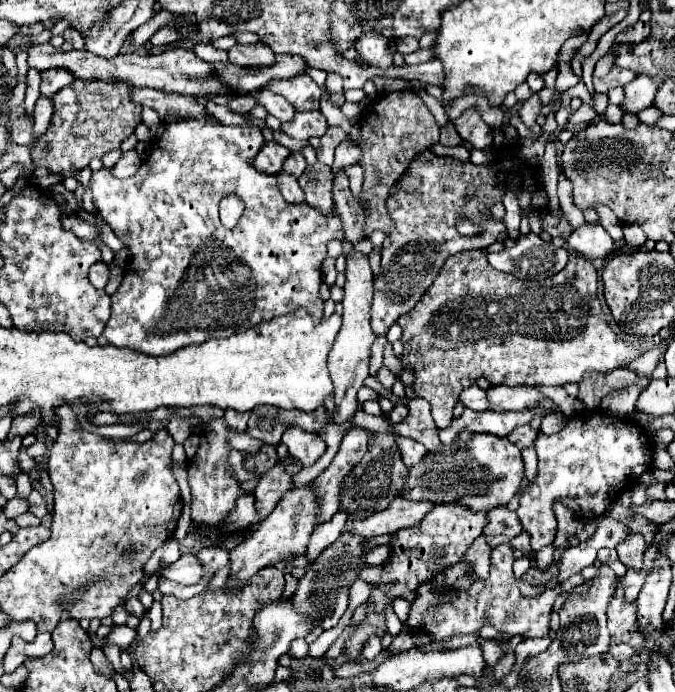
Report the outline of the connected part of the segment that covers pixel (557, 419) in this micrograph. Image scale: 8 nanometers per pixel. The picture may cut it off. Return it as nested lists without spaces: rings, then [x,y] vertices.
[[[550,413],[544,417],[540,431],[546,435],[552,435],[552,433],[558,433],[564,425],[566,425],[566,417],[562,413]]]

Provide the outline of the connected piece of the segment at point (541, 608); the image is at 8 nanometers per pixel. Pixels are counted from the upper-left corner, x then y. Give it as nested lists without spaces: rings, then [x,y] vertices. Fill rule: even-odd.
[[[502,543],[492,551],[492,565],[488,579],[478,579],[470,563],[462,557],[458,563],[454,563],[454,567],[446,567],[442,575],[434,575],[434,579],[418,587],[414,603],[410,605],[406,625],[410,627],[412,633],[430,635],[432,639],[430,643],[440,647],[456,635],[468,635],[468,633],[480,635],[484,625],[492,625],[498,631],[510,635],[522,635],[524,639],[546,637],[550,631],[550,615],[556,597],[560,593],[571,592],[583,584],[584,578],[577,573],[554,589],[546,589],[542,595],[526,597],[518,591],[512,563],[514,563],[514,549],[510,543]],[[430,599],[440,605],[440,621],[430,621]]]

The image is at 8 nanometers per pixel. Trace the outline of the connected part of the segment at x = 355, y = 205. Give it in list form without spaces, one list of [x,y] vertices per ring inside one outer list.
[[[344,169],[334,173],[332,179],[332,195],[334,195],[334,209],[336,215],[342,221],[342,231],[344,231],[344,241],[348,241],[352,247],[356,247],[360,241],[366,239],[364,235],[364,225],[366,217],[362,211],[362,205],[350,191],[350,179]]]

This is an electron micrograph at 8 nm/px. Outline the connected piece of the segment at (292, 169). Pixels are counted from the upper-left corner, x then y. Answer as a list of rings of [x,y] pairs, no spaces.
[[[298,151],[292,153],[292,155],[286,159],[286,163],[284,163],[284,171],[286,171],[288,175],[294,175],[294,177],[300,177],[304,169],[306,169],[306,161],[304,161],[304,157],[302,157]]]

